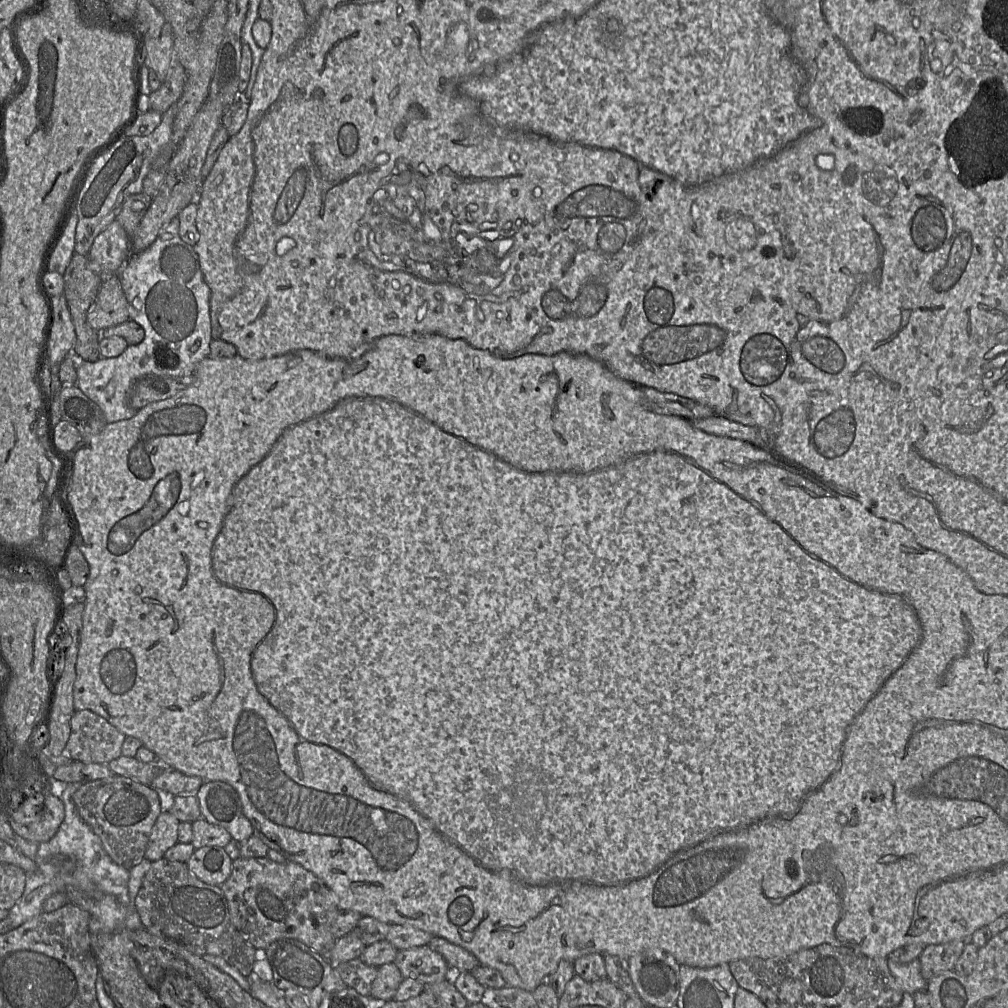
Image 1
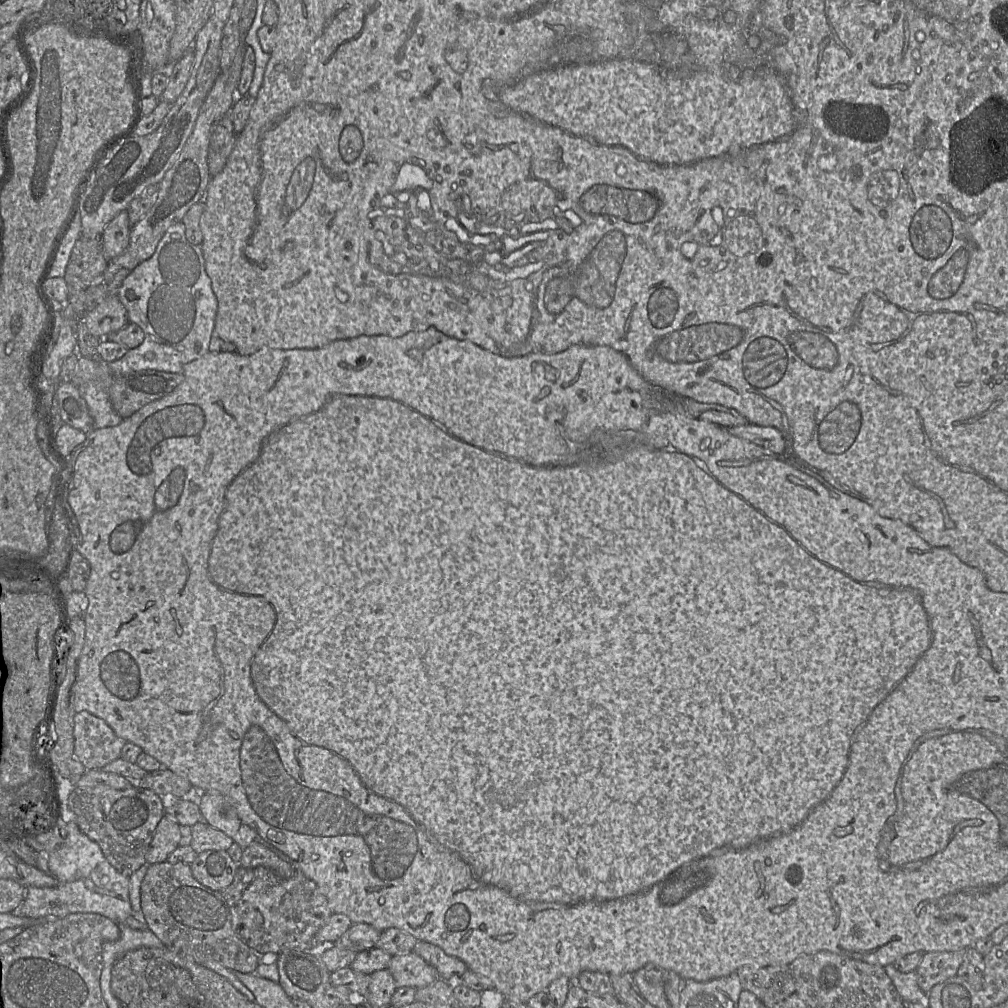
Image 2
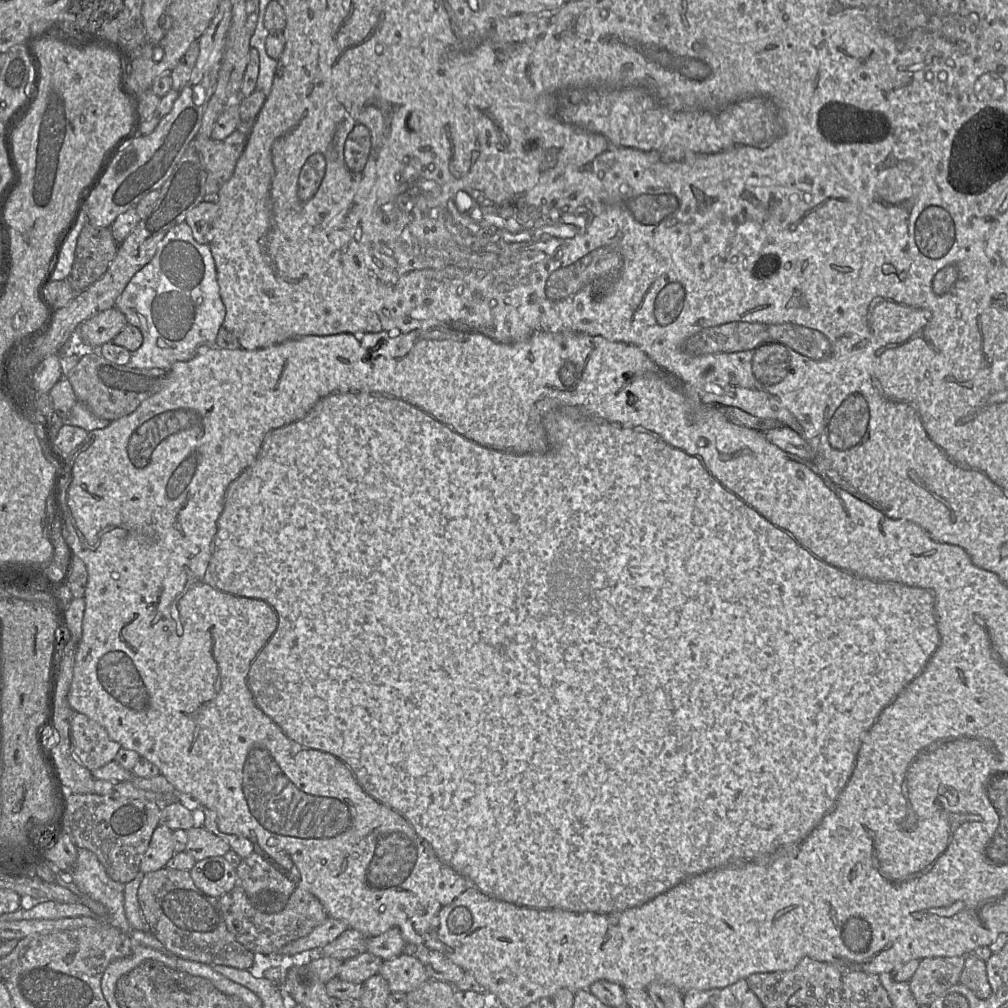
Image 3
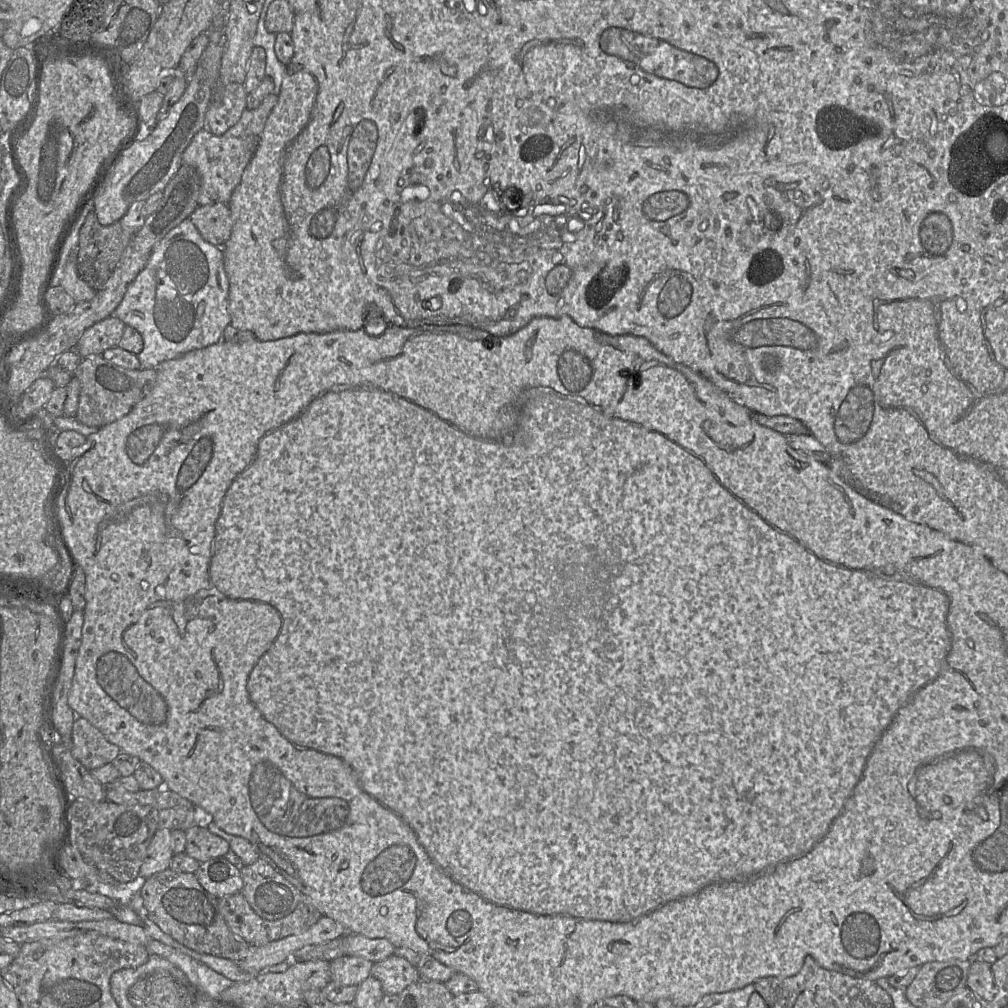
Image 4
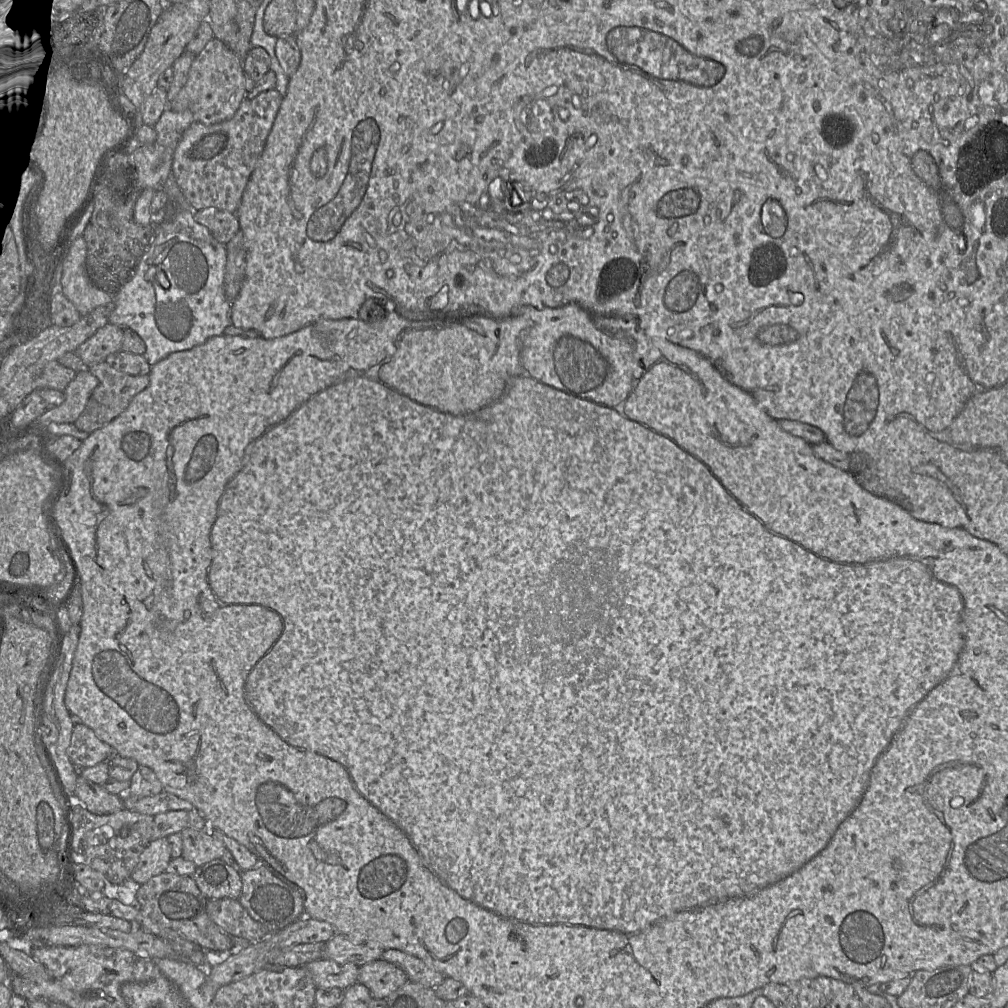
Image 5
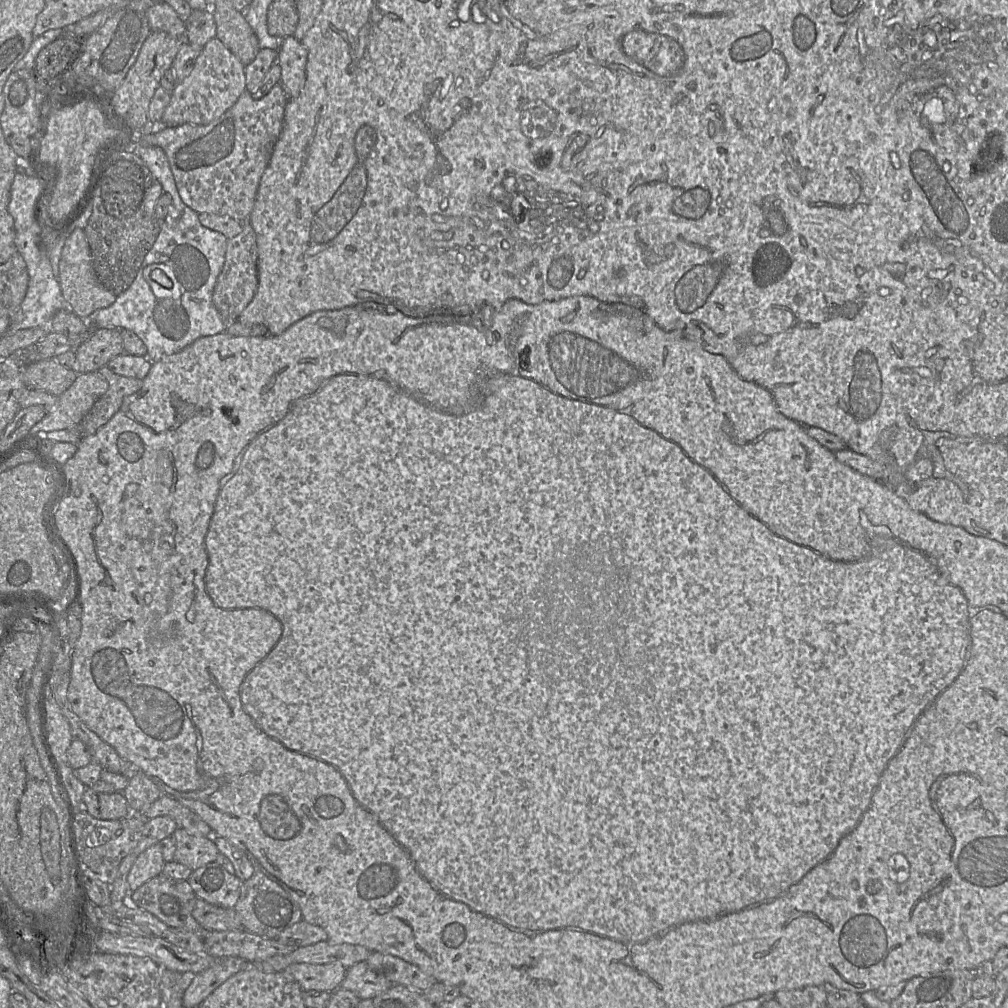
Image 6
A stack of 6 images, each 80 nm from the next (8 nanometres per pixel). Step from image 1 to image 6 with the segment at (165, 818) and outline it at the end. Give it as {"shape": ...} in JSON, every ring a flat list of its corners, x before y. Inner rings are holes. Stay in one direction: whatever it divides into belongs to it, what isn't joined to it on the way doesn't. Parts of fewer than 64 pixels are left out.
{"shape":[[159,843,143,851,133,863,128,877,130,891,135,891,142,884,162,873,165,861]]}

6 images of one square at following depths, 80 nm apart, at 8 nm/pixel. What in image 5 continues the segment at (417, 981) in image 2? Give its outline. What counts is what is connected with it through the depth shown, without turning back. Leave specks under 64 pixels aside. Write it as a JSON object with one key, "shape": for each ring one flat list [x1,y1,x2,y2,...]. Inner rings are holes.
{"shape":[[381,959,361,966,357,980,368,988,373,999,387,998,408,981,401,968]]}

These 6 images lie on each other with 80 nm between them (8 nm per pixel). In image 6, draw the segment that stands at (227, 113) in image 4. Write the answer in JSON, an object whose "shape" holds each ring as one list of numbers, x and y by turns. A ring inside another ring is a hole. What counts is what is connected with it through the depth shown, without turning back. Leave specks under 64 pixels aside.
{"shape":[[210,39,197,57,192,70,171,92,161,124,176,127,183,124,207,125,229,110,246,89,245,66,219,40]]}

